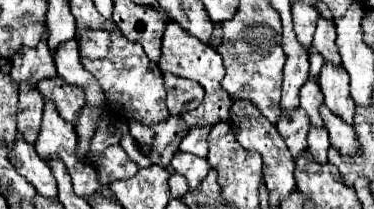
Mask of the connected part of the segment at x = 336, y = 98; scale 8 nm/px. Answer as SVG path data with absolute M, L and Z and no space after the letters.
M323 63L321 75L319 75L319 85L321 85L321 91L325 95L325 105L335 115L339 115L343 121L351 123L355 103L349 95L347 83L349 83L349 79L347 79L347 71L343 71L343 67Z

